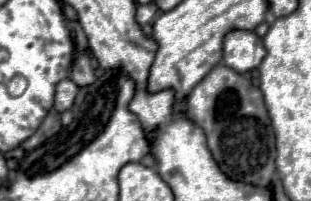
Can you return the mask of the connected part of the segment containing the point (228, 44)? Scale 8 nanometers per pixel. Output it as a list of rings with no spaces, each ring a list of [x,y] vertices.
[[[230,32],[224,40],[224,58],[222,62],[236,72],[248,72],[258,68],[266,50],[262,40],[254,32]]]

